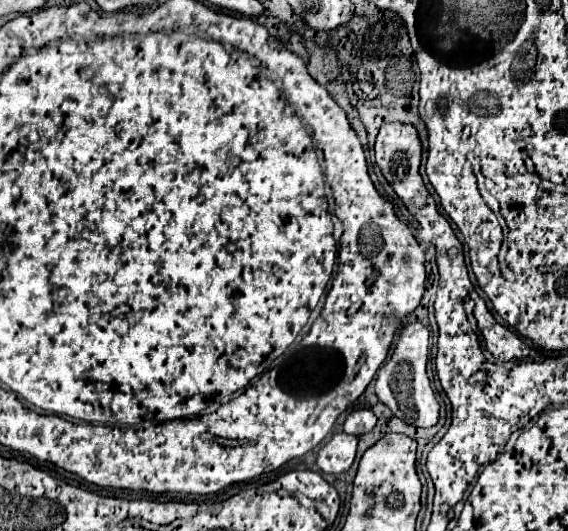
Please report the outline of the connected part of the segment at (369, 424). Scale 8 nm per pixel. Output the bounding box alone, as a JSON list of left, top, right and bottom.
[344,409,376,435]

